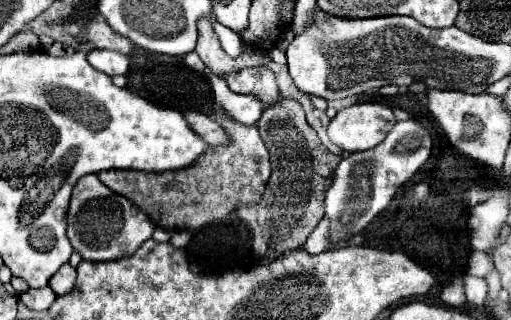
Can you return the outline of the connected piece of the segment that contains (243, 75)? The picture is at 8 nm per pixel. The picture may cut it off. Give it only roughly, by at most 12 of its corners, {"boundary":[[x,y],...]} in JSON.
{"boundary":[[243,68],[225,82],[233,92],[255,94],[265,106],[279,100],[275,72]]}

